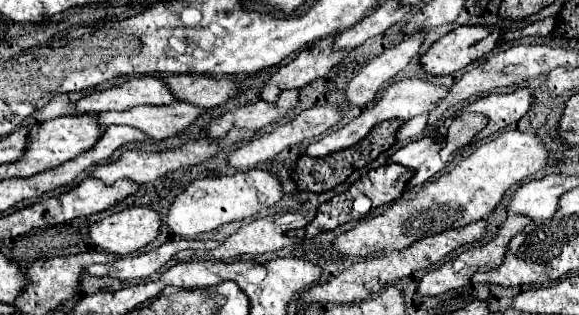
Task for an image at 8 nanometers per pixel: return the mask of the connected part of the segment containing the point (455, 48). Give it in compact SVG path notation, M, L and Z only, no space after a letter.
M457 27L437 39L429 51L419 57L421 69L433 77L451 75L491 53L499 39L501 29Z

